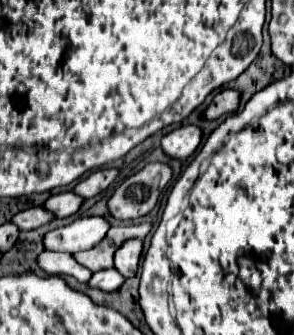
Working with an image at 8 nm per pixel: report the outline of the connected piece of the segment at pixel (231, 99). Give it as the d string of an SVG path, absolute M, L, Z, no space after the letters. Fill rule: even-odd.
M232 89L220 91L218 95L214 95L212 103L206 107L204 119L212 121L212 119L218 119L220 115L226 115L226 113L236 111L238 101L240 101L240 93L238 93L238 91L232 91Z

